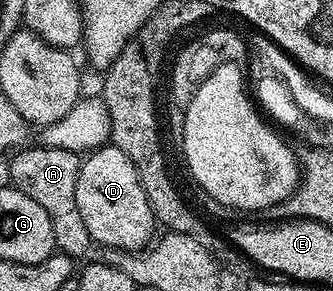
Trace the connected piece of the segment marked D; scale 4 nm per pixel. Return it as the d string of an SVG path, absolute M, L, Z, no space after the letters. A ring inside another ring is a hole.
M107 143L105 146L94 149L82 160L82 165L76 178L76 206L80 209L80 218L84 218L84 226L88 226L88 234L95 245L103 244L106 250L121 250L136 252L155 239L156 221L154 211L144 194L144 186L138 177L136 166L116 145Z

